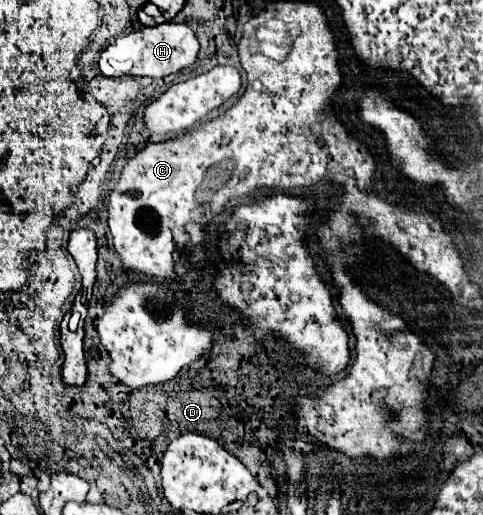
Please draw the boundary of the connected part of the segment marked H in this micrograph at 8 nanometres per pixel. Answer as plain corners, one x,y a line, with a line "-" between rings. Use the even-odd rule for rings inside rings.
163,23
155,27
143,27
139,31
117,38
100,55
98,67
107,77
134,75
137,77
167,77
179,73
195,63
199,53
199,41
189,25
183,23

